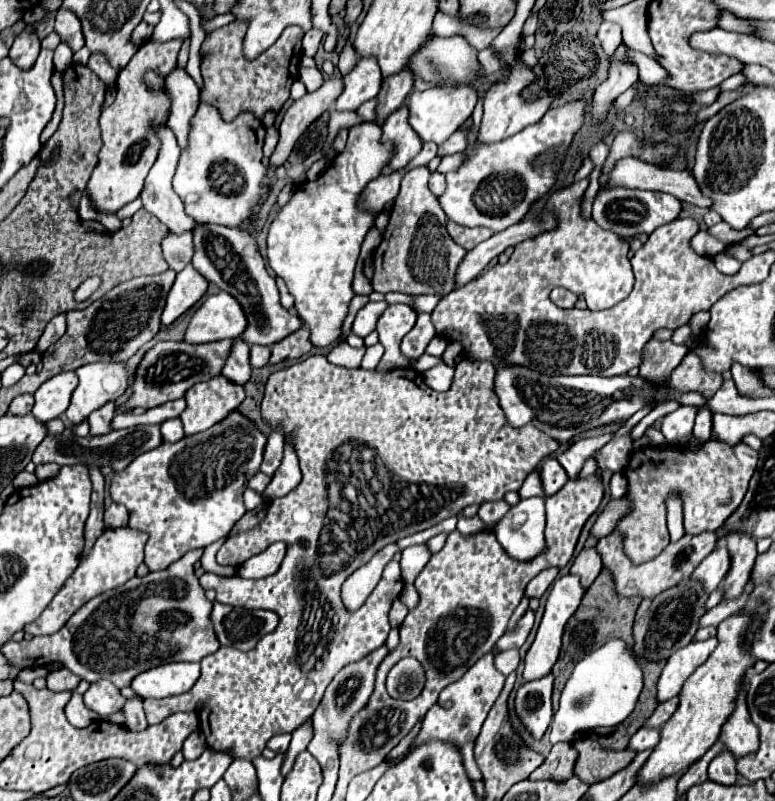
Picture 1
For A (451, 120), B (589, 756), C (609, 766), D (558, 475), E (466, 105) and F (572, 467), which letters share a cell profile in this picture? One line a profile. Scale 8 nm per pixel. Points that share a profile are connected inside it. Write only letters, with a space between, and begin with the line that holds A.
A E
B C
D
F

